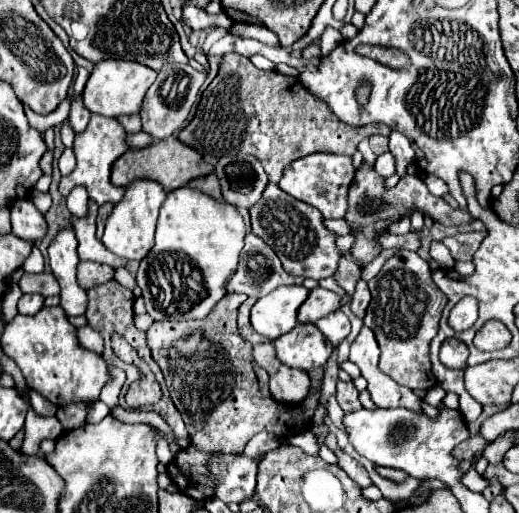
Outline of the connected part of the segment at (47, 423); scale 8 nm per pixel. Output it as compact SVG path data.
M23 389L21 397L29 405L27 419L25 419L25 441L23 441L21 453L25 453L25 455L37 455L41 441L43 439L57 439L63 433L63 427L61 427L61 423L57 419L41 417L41 415L35 413L35 409L29 403L29 389Z

